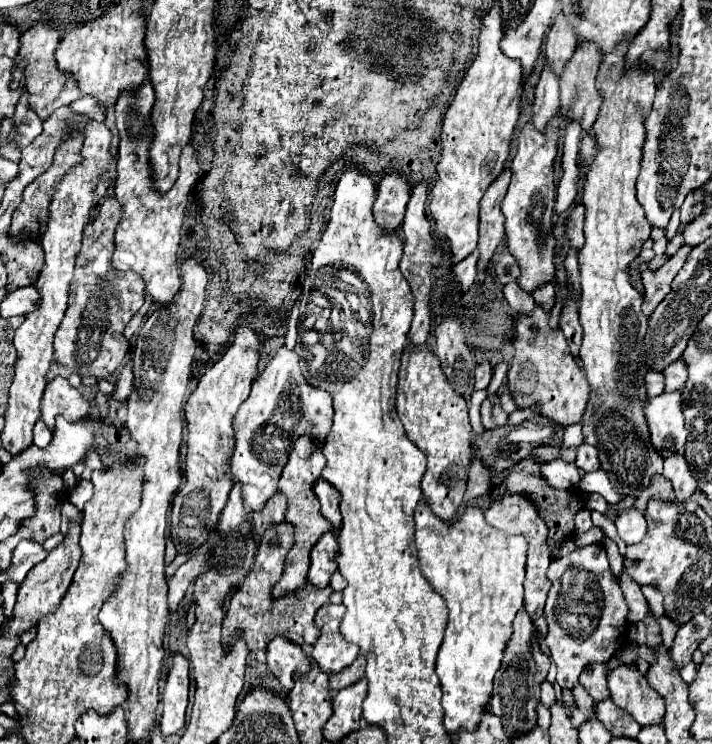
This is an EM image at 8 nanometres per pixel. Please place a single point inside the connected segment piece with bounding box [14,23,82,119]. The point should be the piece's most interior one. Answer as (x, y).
(49, 88)

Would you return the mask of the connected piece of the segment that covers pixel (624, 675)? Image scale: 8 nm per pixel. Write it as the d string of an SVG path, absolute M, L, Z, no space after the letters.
M620 665L608 673L608 689L614 703L628 711L642 727L660 723L664 717L664 697L646 681L634 665Z

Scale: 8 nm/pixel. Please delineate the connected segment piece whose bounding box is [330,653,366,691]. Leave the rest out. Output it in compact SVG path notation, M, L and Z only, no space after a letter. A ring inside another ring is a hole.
M360 653L350 667L346 667L346 669L330 675L330 687L332 687L332 691L340 691L342 687L348 687L348 685L356 683L358 679L362 679L364 677L364 667L366 667L366 659Z

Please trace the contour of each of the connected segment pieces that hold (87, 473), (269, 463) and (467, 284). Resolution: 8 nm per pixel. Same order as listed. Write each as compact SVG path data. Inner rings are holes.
M90 450L84 456L84 459L82 461L86 465L86 468L81 475L81 478L84 480L90 480L91 475L95 470L103 469L103 465L102 465L102 462L100 460L100 457L98 456L98 454L95 453L94 450Z
M282 345L252 383L252 391L236 415L236 447L230 477L242 483L244 503L250 513L260 511L262 503L276 493L294 439L308 431L308 435L316 435L324 443L324 435L332 423L332 399L328 391L312 387L304 379L298 361L296 351Z
M476 249L472 255L468 255L466 259L462 259L460 263L454 265L454 279L456 279L456 283L458 283L458 291L462 291L462 293L466 293L466 291L472 287L474 279L476 279L478 255L480 255L480 253L478 253L478 249Z

